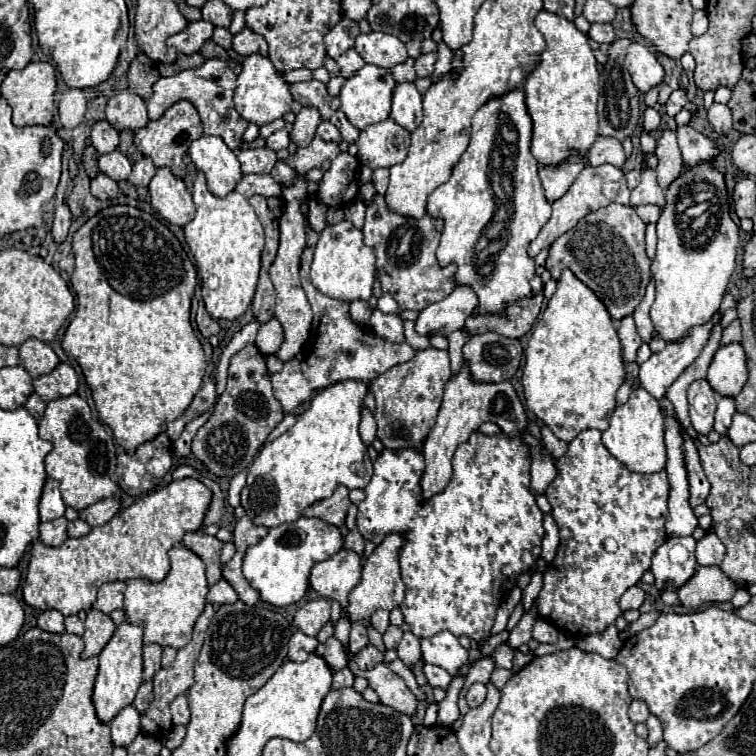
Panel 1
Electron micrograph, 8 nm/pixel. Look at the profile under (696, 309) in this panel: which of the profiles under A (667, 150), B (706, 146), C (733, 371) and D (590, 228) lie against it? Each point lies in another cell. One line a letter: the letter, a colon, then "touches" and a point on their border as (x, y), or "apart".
A: touches (674, 180)
B: touches (699, 164)
C: apart
D: touches (650, 268)

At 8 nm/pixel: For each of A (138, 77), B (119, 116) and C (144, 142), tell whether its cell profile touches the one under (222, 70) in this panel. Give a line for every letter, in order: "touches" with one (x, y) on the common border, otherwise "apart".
A: touches (152, 88)
B: touches (147, 111)
C: touches (192, 105)

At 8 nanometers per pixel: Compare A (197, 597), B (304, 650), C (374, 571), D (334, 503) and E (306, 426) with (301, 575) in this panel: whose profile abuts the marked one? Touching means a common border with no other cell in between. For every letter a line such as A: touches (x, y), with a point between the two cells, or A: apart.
A: apart
B: apart
C: apart
D: touches (322, 519)
E: touches (285, 523)

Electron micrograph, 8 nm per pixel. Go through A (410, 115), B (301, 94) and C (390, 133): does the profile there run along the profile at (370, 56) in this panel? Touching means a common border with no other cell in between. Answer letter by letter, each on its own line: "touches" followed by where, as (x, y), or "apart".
A: apart
B: apart
C: apart

